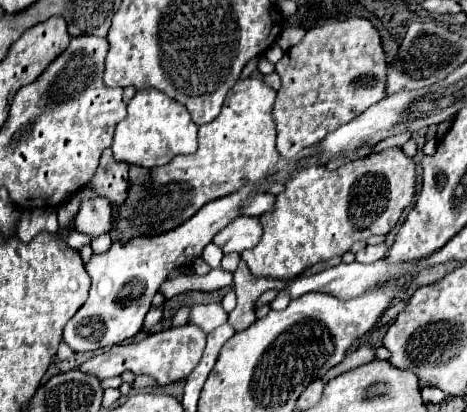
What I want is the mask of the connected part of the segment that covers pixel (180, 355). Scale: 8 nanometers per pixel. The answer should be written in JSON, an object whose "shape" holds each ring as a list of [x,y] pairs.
{"shape":[[[187,324],[187,326],[161,330],[157,334],[147,336],[145,340],[133,342],[133,344],[113,346],[111,352],[105,352],[105,354],[99,354],[99,356],[87,360],[85,364],[79,366],[79,370],[95,376],[99,380],[109,378],[109,376],[119,376],[121,372],[131,370],[133,374],[147,374],[157,384],[165,386],[165,384],[171,384],[175,380],[189,376],[193,372],[193,368],[199,364],[203,348],[205,348],[205,334],[197,326]]]}

